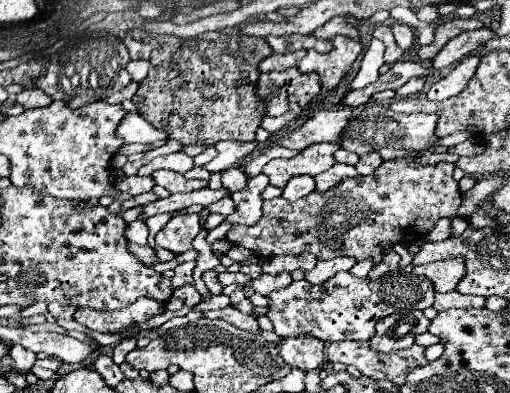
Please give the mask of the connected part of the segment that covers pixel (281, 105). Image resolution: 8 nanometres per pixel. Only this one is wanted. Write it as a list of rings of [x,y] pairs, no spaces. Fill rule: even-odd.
[[[288,67],[286,71],[262,73],[256,91],[268,103],[268,115],[282,115],[288,109],[288,95],[292,93],[298,97],[300,107],[308,105],[320,91],[320,77],[316,73],[300,73],[298,67]]]

